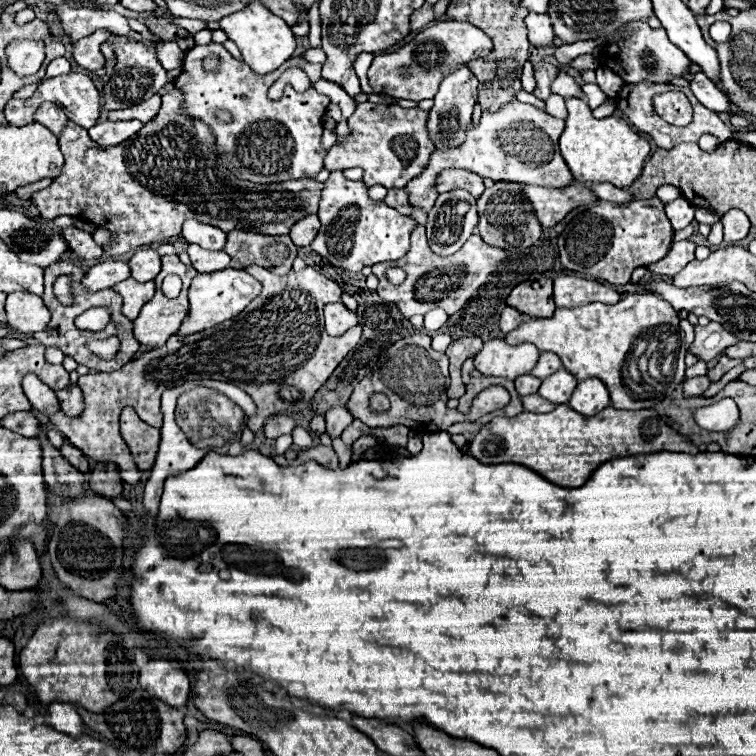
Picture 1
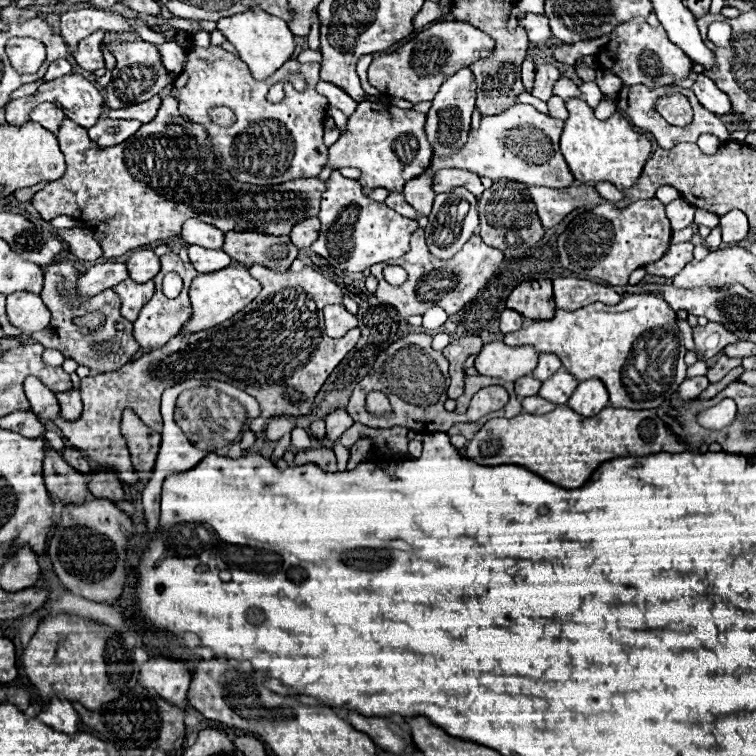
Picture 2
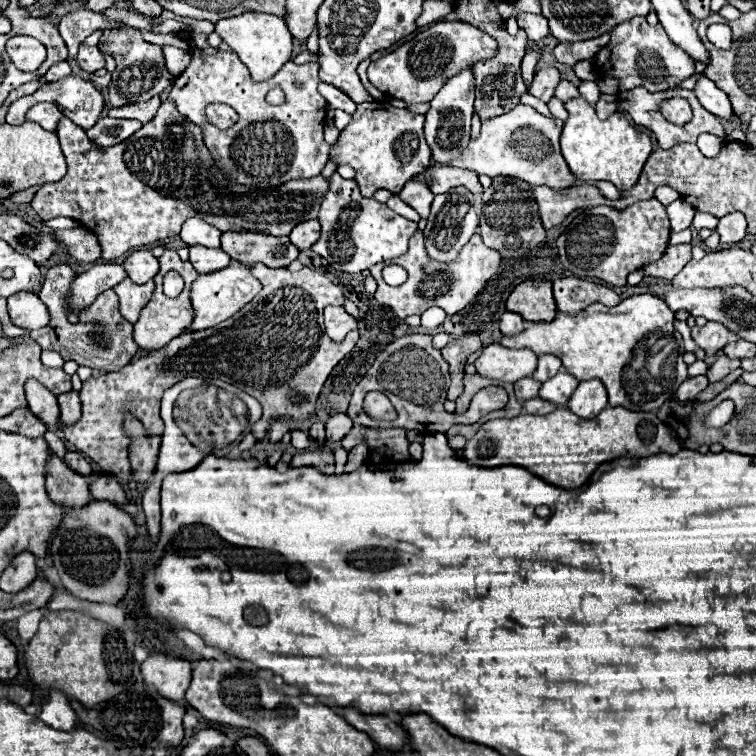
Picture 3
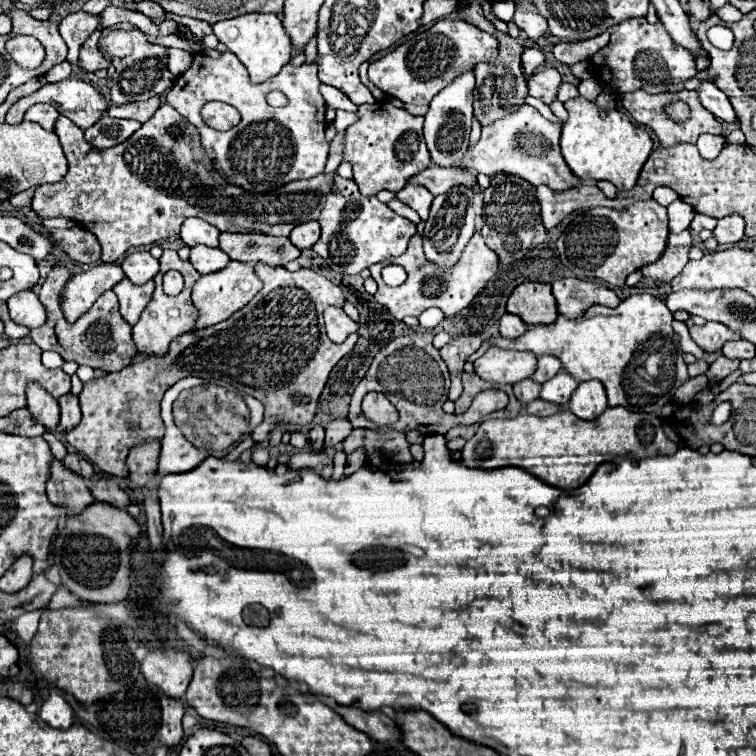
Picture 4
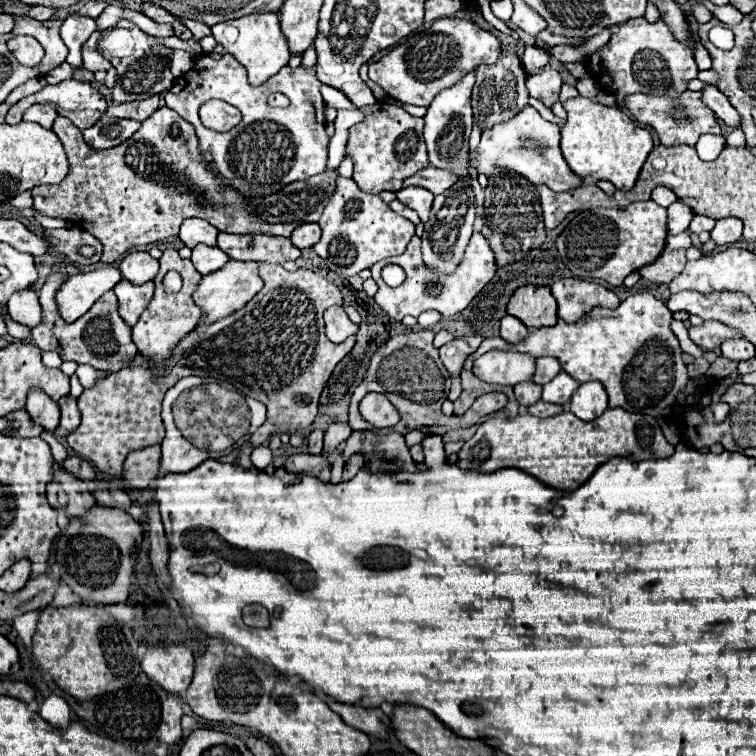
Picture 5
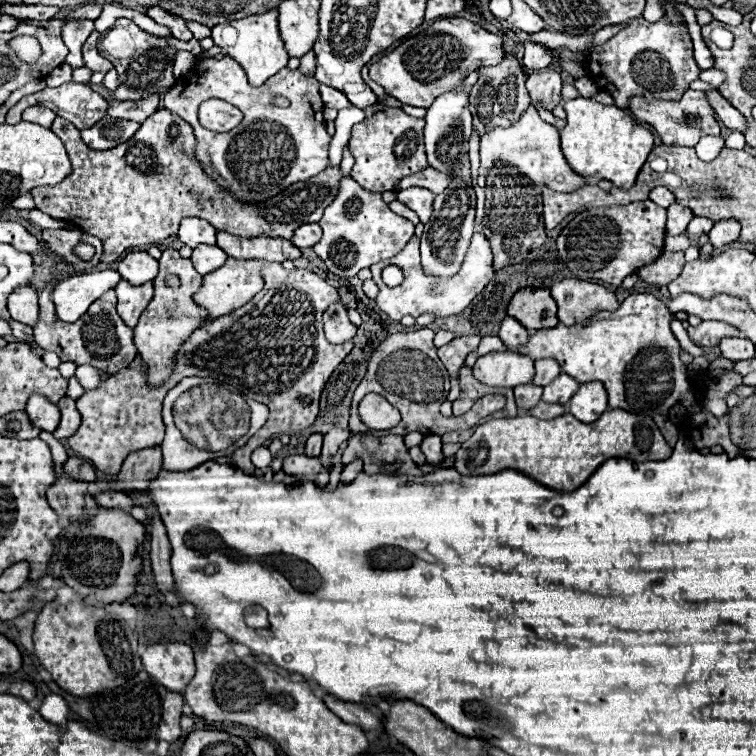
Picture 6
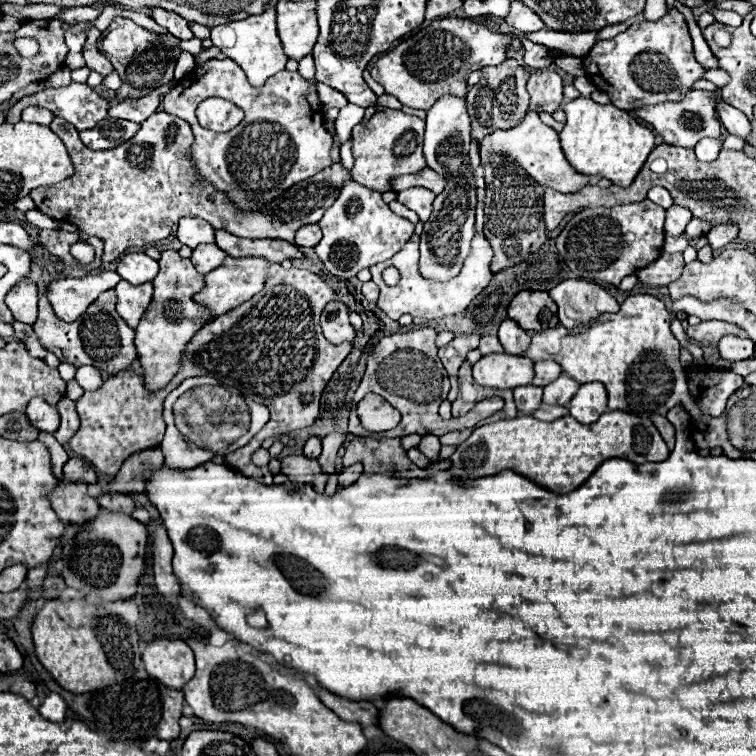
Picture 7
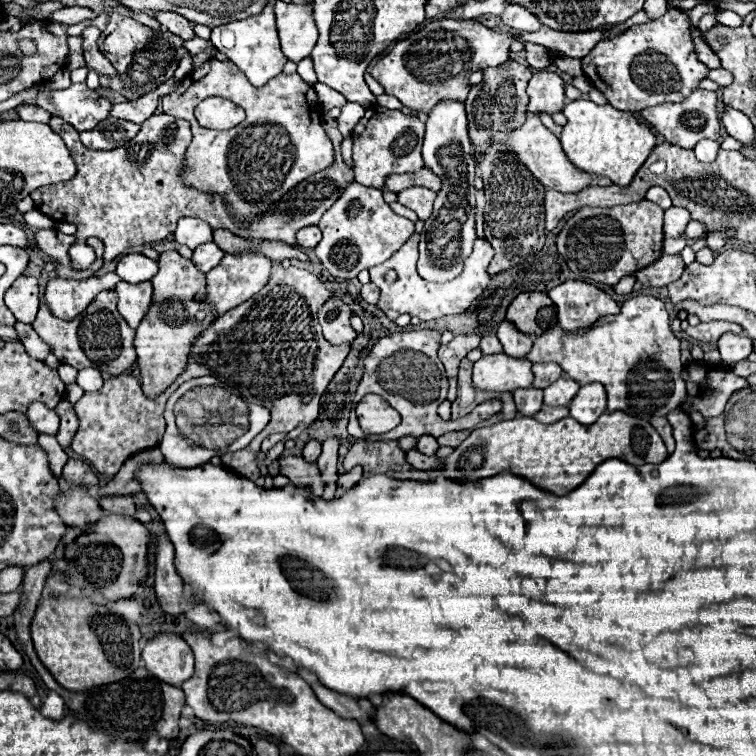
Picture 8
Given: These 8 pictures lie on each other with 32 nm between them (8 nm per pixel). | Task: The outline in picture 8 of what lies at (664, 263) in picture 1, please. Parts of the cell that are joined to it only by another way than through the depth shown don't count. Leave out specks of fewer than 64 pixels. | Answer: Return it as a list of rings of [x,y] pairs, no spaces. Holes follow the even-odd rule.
[[[662,254],[654,264],[650,264],[648,268],[636,272],[636,280],[640,284],[648,284],[648,286],[668,286],[672,282],[676,282],[682,276],[684,270],[684,262],[678,254]]]

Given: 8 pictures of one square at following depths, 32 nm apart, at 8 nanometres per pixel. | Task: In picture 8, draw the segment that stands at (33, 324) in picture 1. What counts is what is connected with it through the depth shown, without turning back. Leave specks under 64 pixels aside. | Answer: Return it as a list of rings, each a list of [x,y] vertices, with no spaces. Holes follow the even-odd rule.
[[[20,276],[4,296],[6,306],[12,310],[18,322],[32,324],[38,312],[38,280],[32,276]]]

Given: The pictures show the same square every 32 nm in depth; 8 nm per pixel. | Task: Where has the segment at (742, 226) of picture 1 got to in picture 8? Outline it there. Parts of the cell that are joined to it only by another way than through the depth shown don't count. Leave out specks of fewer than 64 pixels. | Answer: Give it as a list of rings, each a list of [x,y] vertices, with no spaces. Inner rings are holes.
[[[730,230],[712,232],[712,234],[708,234],[708,238],[706,238],[706,246],[708,246],[712,252],[716,252],[716,250],[720,250],[720,248],[726,244],[728,238],[730,238]]]

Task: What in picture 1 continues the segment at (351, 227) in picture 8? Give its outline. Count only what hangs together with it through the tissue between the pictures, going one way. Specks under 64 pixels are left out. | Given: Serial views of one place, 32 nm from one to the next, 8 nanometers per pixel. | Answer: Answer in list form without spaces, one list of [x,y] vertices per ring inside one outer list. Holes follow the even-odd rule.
[[[334,170],[324,182],[322,200],[318,218],[322,228],[318,230],[316,240],[310,244],[312,252],[324,256],[332,266],[360,272],[364,266],[372,266],[386,260],[398,260],[410,248],[410,234],[416,228],[416,222],[408,216],[398,214],[394,208],[384,202],[370,200],[366,186],[356,180],[348,180],[342,172]]]

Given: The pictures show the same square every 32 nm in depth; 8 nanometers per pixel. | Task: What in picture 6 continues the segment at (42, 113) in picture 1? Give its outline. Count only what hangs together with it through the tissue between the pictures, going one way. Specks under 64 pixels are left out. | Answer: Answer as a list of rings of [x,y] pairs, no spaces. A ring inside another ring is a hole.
[[[44,106],[26,108],[24,114],[22,114],[22,120],[26,120],[26,122],[36,122],[36,124],[46,126],[46,128],[50,128],[50,124],[52,124],[54,118],[56,118],[56,114],[54,114],[50,108],[44,108]]]

